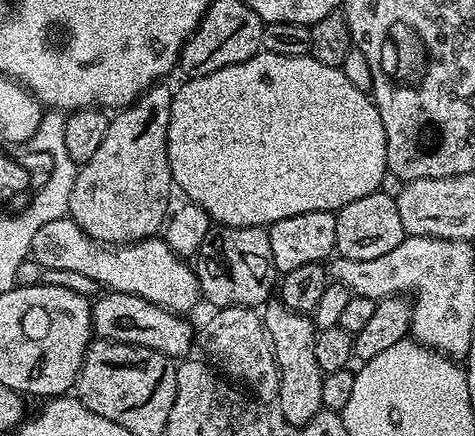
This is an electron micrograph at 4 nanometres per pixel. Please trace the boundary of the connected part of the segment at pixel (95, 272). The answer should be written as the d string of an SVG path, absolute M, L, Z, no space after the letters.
M69 216L44 222L42 228L34 232L30 258L48 270L69 270L92 282L101 282L108 290L142 296L175 314L187 315L188 310L201 301L195 269L179 258L160 236L130 242L127 246L104 245L82 232L79 224Z

